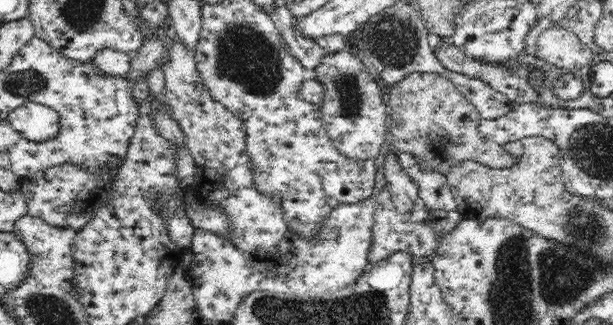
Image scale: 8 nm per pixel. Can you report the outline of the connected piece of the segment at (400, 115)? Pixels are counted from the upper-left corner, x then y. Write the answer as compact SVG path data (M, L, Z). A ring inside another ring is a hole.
M411 73L398 84L389 86L388 93L388 142L393 143L400 153L423 156L434 169L444 174L449 172L452 164L462 160L480 160L494 169L514 168L521 161L521 154L510 152L479 133L480 113L439 74Z

